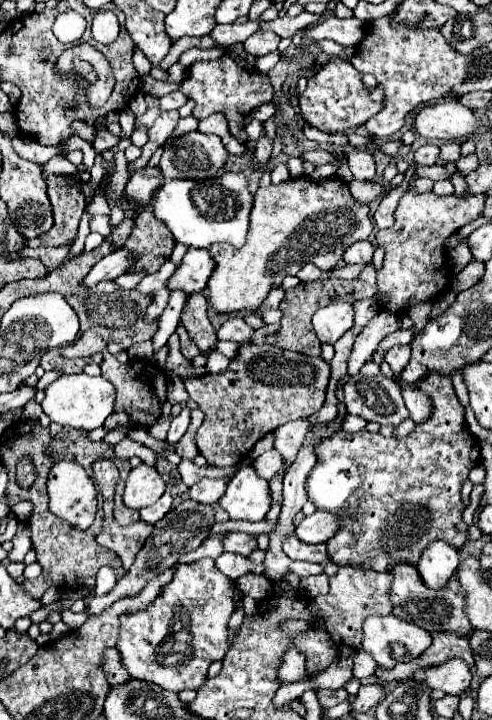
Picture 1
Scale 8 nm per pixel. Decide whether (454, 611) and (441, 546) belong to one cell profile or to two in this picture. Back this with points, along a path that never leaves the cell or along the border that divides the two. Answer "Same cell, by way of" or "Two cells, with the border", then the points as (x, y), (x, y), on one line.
Two cells, with the border (416, 566), (418, 573), (422, 576), (422, 581), (428, 587), (435, 590), (441, 590), (455, 576)

